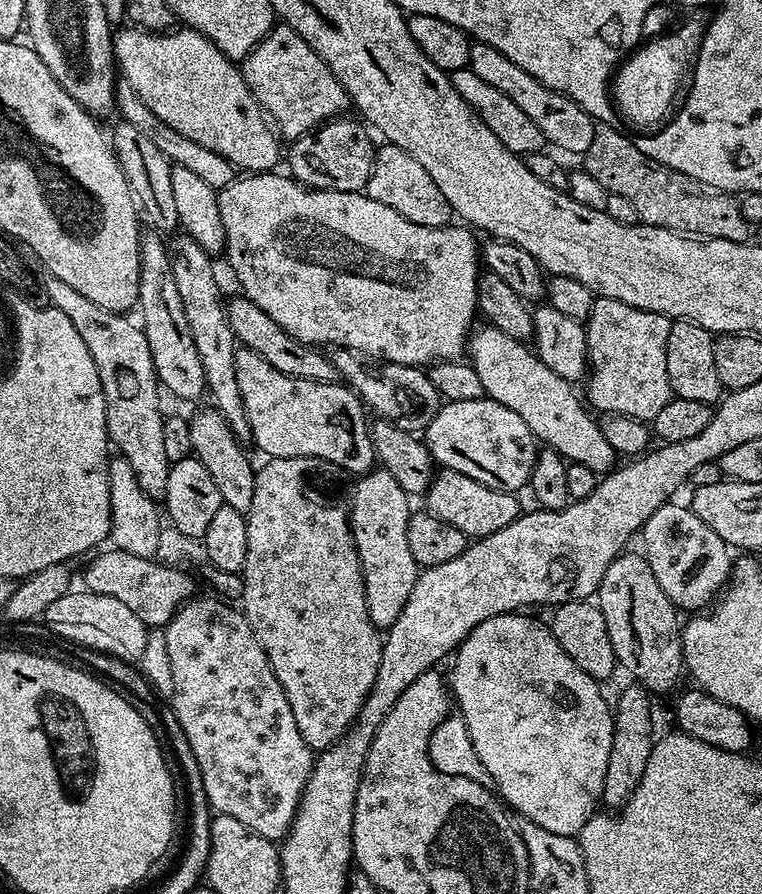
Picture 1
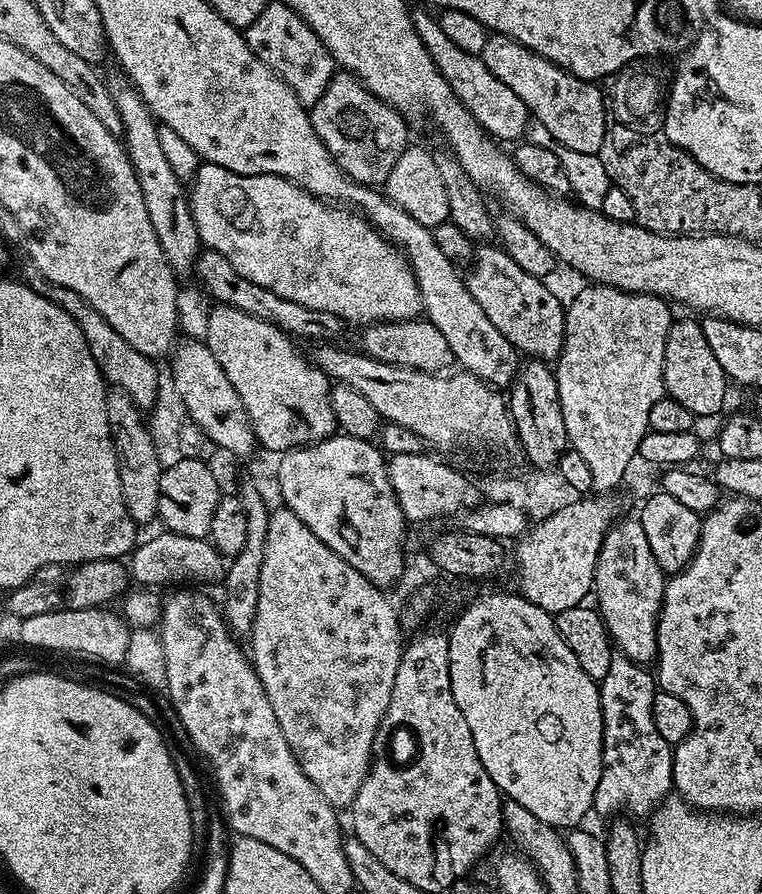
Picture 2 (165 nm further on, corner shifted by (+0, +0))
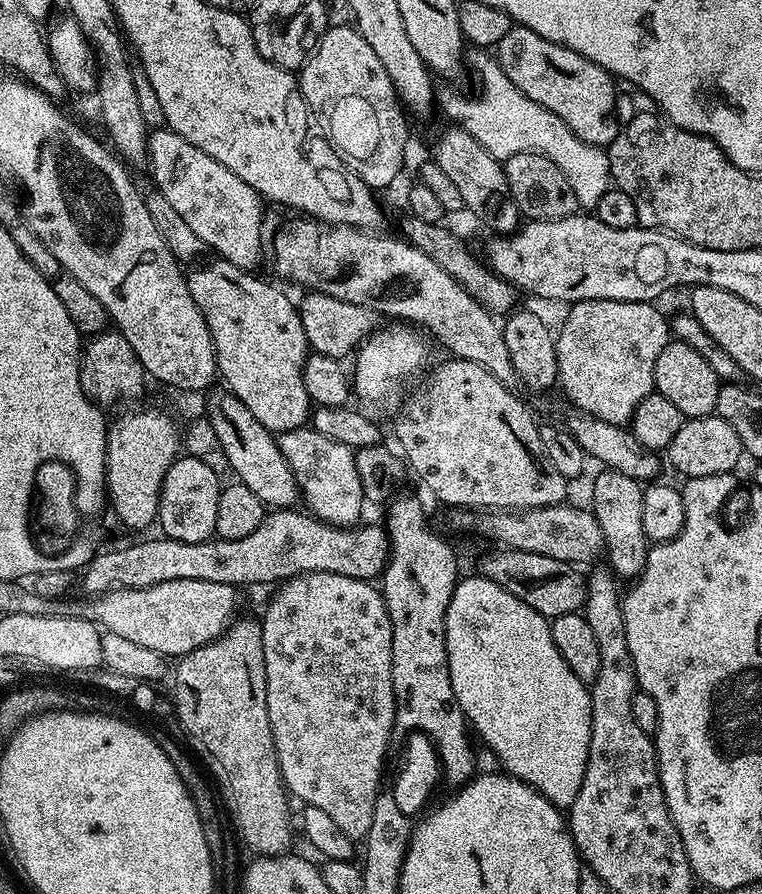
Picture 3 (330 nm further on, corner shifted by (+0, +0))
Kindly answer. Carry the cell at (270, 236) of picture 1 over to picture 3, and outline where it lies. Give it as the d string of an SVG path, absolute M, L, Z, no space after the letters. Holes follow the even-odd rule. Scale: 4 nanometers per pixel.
M165 126L153 131L148 137L147 167L152 167L152 180L155 191L166 194L166 198L173 204L174 210L178 210L179 216L184 219L190 230L202 238L202 242L221 260L234 262L234 266L255 269L255 264L260 260L260 231L264 228L265 201L260 193L254 191L238 174L230 174L222 162L214 162L210 154L202 154L198 146L190 146L186 138L182 138L171 128Z

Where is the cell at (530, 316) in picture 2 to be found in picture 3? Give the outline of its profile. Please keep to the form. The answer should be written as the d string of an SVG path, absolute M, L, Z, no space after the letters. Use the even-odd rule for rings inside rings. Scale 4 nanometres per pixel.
M411 214L405 215L405 217L405 220L400 224L401 230L399 229L399 231L406 237L408 243L413 244L418 250L422 250L430 258L434 258L434 262L438 262L438 266L442 266L442 270L446 270L446 274L450 274L450 278L454 278L460 283L489 312L493 314L501 314L500 312L508 314L517 307L517 289L496 275L483 259L475 260L468 253L467 246L450 229L444 228L445 225L443 223L431 224L430 222L422 222L422 218Z

